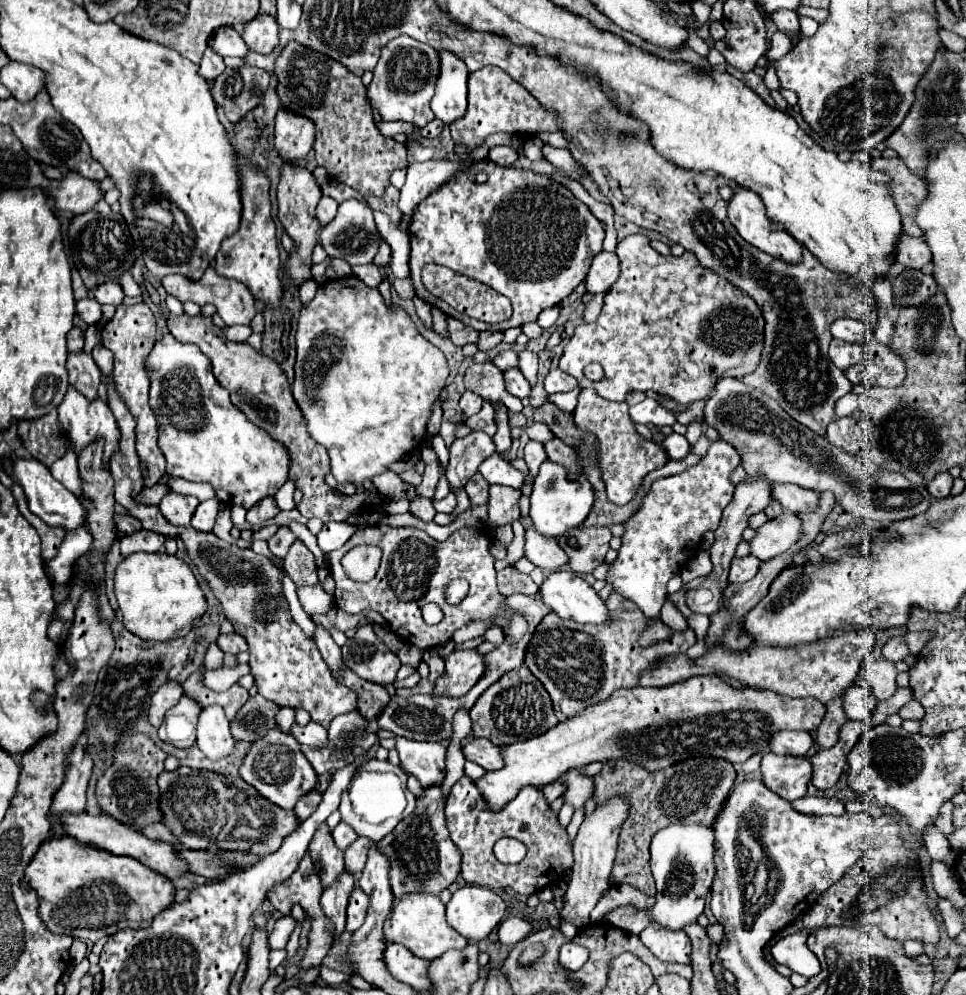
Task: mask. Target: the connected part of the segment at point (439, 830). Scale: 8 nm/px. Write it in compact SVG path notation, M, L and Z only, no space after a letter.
M441 783L437 787L425 787L423 795L417 795L417 807L413 815L407 815L397 823L395 831L385 835L377 843L385 857L389 859L389 883L393 897L401 897L405 893L431 893L439 895L451 883L455 883L461 871L461 853L457 851L455 843L449 839L449 831L445 827L443 815L445 795L441 793Z

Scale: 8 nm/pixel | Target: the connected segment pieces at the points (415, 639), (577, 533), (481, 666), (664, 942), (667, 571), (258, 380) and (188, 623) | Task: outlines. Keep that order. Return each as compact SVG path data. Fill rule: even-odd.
M377 525L355 533L341 549L329 553L329 573L335 579L335 605L351 615L363 609L379 611L389 621L393 633L419 649L433 649L449 641L453 631L467 625L469 621L483 619L489 625L495 623L493 615L505 597L497 591L493 563L495 559L489 553L489 535L471 527L459 529L447 541L439 543L415 527ZM357 545L377 545L383 551L381 567L375 579L369 583L351 581L341 567L341 557ZM459 577L469 581L469 595L461 601L461 605L453 607L445 601L443 587ZM427 603L437 603L443 611L443 621L433 627L429 627L421 617L421 609Z
M573 527L573 531L557 537L557 543L569 555L573 573L591 573L609 551L611 537L607 527Z
M453 649L445 657L445 677L439 677L433 695L461 697L485 675L485 655L473 649Z
M649 923L641 931L639 939L645 943L655 957L671 963L689 963L691 961L691 941L685 931L665 931L657 923Z
M715 441L697 465L679 475L657 479L645 495L641 507L623 523L625 531L621 537L619 555L609 567L605 581L613 585L617 595L637 603L637 607L643 611L647 627L639 635L641 647L651 647L653 643L671 639L673 631L661 621L659 613L665 603L667 581L685 569L685 565L691 561L689 557L697 553L703 533L719 527L721 513L733 499L735 487L729 481L729 475L737 465L737 451L725 441Z
M187 313L173 317L167 317L167 329L173 333L173 337L181 343L195 343L203 355L211 359L213 375L217 383L225 385L233 405L239 407L239 411L245 411L247 419L253 421L257 427L267 431L271 439L279 441L287 453L289 453L289 479L295 481L295 487L301 489L303 501L299 503L299 511L303 517L319 517L321 521L345 521L349 515L365 509L371 503L369 491L355 493L353 497L339 497L331 487L325 483L325 475L329 469L329 455L327 451L315 443L305 427L305 417L301 415L301 409L297 409L297 403L291 393L291 385L279 367L279 363L259 351L255 351L247 343L233 343L225 337L225 333L213 323L211 317L195 315L189 317Z
M133 553L125 557L115 571L115 597L125 629L151 641L183 637L207 611L207 601L189 565L167 553Z

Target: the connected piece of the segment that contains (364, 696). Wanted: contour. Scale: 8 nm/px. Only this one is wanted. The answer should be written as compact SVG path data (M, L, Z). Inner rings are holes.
M341 669L339 675L335 675L335 679L359 695L357 709L367 719L377 719L381 709L385 709L385 703L389 703L389 693L381 685L363 681L357 675L353 675L353 671L349 671L349 669Z

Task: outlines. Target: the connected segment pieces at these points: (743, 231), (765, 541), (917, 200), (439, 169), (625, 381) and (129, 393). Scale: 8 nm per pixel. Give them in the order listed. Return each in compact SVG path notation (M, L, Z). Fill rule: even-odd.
M737 189L735 195L731 197L731 201L727 203L727 215L729 215L729 221L733 223L733 227L739 231L739 235L745 241L749 241L753 247L757 247L763 253L773 255L781 261L787 261L787 263L799 263L801 261L801 245L787 231L771 231L771 221L765 215L765 205L755 191Z
M783 513L779 519L767 521L757 529L749 543L749 555L759 561L769 561L785 553L801 537L801 521L793 513Z
M880 157L873 159L870 164L873 169L885 172L891 177L893 199L903 217L903 231L913 237L923 237L923 231L915 223L915 215L917 215L917 205L921 205L927 195L925 179L909 173L909 169L901 159Z
M433 159L418 165L410 165L407 167L405 185L401 187L401 197L397 203L399 211L409 217L421 199L431 195L441 185L445 185L445 181L449 181L457 171L466 171L475 163L476 161L471 159L466 161Z
M629 235L617 243L617 257L621 261L621 277L605 293L601 315L595 323L581 323L575 327L573 337L565 345L559 359L559 369L567 371L579 381L579 387L591 387L609 401L625 401L631 391L655 391L667 395L677 403L689 405L705 399L721 377L745 377L759 365L763 349L763 315L757 303L723 277L703 269L693 253L681 257L659 255L645 235ZM591 361L599 363L605 371L603 381L589 383L583 367Z
M137 303L131 307L119 305L115 317L103 327L103 347L113 351L113 371L115 371L115 385L121 397L125 399L129 411L137 419L137 453L145 465L147 477L143 479L145 487L153 487L165 475L165 459L157 445L157 423L155 415L149 407L149 377L145 373L143 361L151 353L155 345L155 317L145 303Z

